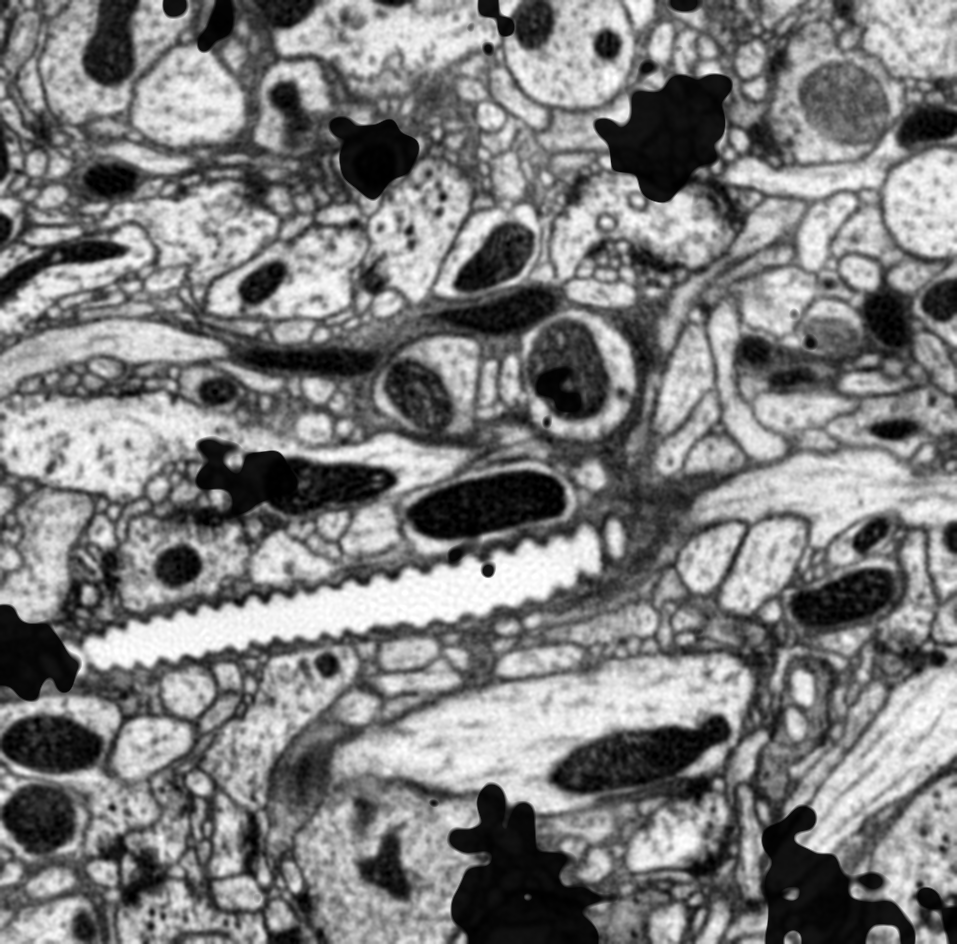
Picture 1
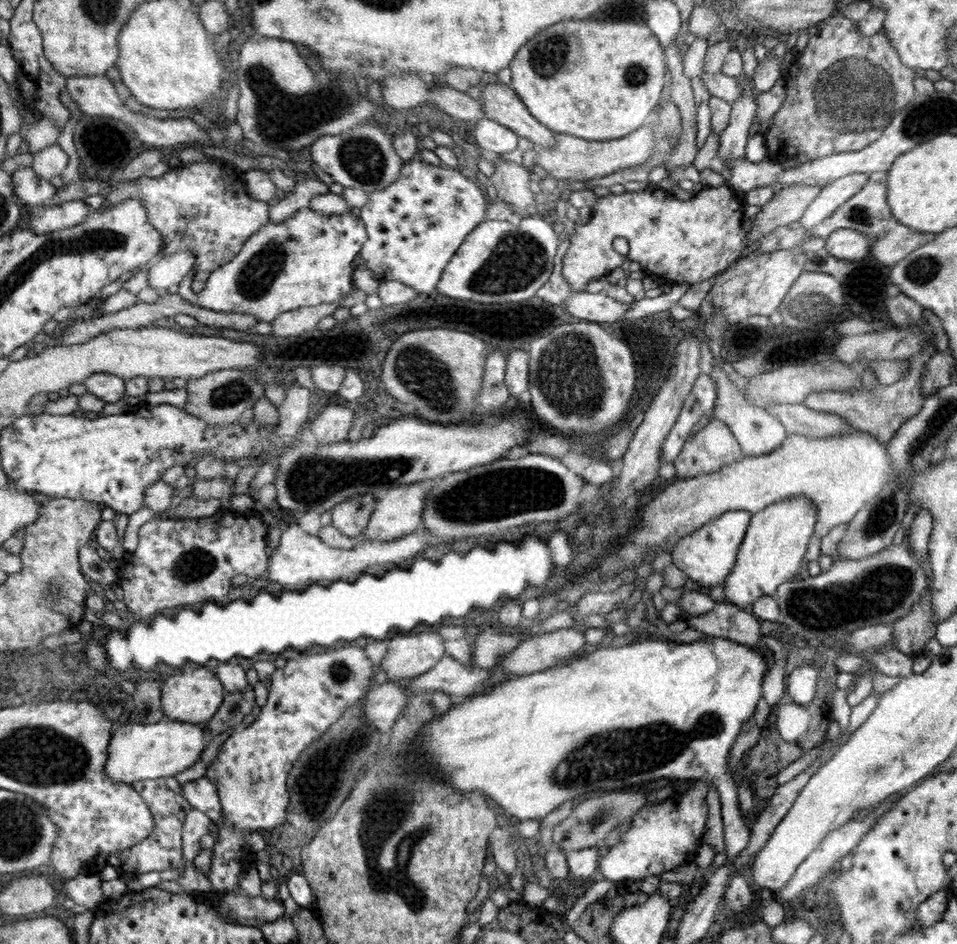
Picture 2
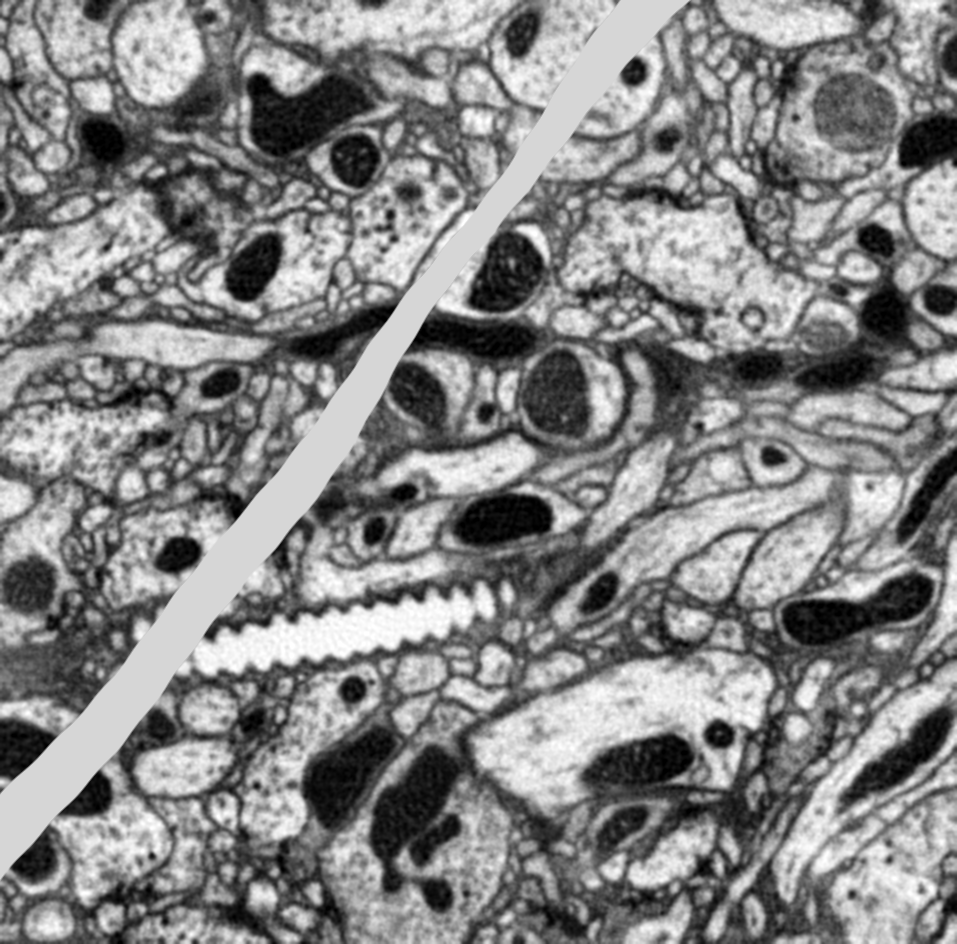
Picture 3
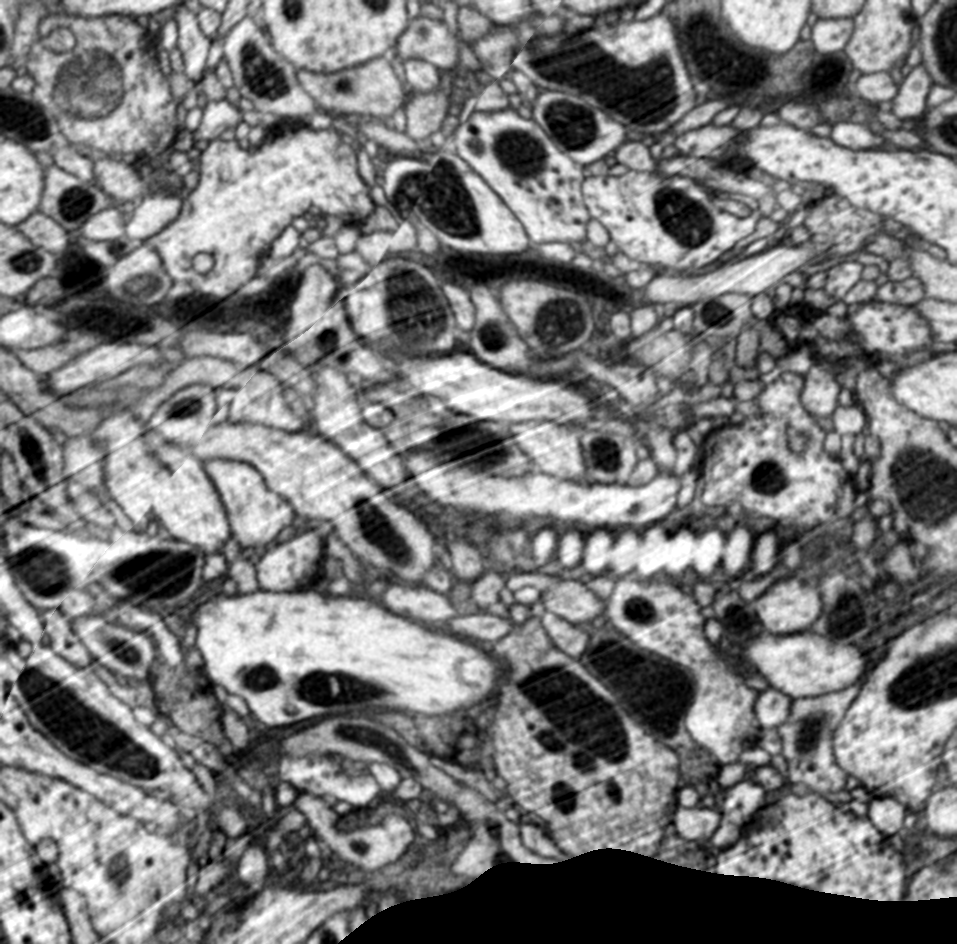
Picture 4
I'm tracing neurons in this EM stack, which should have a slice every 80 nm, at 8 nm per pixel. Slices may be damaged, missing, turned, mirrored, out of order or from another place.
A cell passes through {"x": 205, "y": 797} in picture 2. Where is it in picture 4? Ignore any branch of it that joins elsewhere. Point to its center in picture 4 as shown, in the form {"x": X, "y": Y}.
{"x": 772, "y": 708}

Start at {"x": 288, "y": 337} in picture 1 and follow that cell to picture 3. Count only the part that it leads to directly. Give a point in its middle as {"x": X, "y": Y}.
{"x": 285, "y": 321}

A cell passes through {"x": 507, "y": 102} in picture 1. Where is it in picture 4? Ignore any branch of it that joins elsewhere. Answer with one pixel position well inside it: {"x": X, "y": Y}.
{"x": 431, "y": 41}

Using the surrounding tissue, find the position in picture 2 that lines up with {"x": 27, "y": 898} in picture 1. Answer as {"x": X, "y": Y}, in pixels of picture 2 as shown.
{"x": 0, "y": 914}

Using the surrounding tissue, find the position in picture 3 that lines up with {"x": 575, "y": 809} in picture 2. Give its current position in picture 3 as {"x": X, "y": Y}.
{"x": 596, "y": 817}

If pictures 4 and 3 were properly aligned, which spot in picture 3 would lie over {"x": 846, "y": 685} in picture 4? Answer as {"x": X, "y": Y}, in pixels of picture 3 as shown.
{"x": 158, "y": 789}

